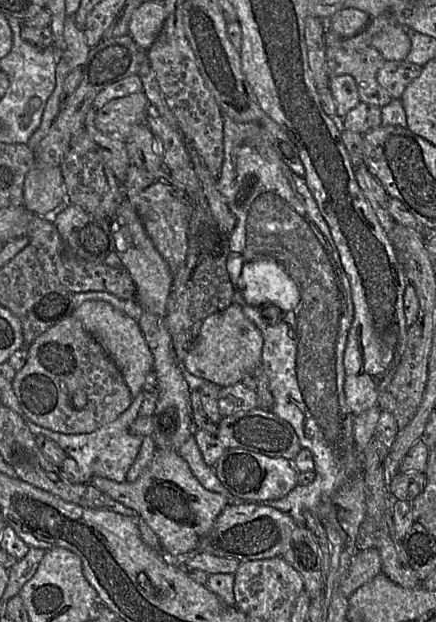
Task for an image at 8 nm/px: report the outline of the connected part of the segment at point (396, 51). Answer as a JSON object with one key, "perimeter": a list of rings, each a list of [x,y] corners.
{"perimeter":[[[403,25],[390,26],[377,33],[371,46],[378,50],[385,61],[405,60],[411,49],[407,28]]]}

